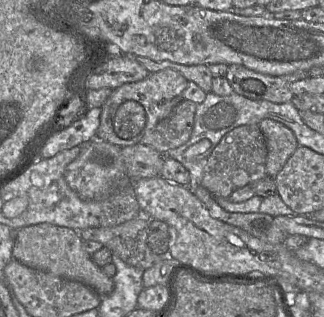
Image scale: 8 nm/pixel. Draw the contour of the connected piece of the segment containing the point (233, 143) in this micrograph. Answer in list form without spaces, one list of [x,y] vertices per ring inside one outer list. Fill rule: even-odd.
[[[258,124],[241,125],[226,133],[213,148],[200,185],[215,198],[228,198],[234,191],[266,175],[267,146]]]

